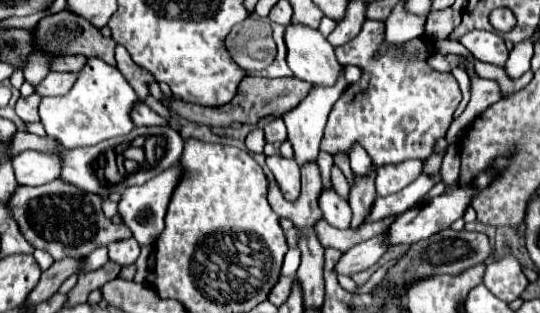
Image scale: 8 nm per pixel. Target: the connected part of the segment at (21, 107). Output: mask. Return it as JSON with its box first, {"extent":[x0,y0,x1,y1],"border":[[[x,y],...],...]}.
{"extent":[16,92,40,122],"border":[[[34,92],[28,98],[18,98],[16,102],[16,114],[24,120],[24,122],[38,122],[38,104],[40,104],[40,96]]]}

